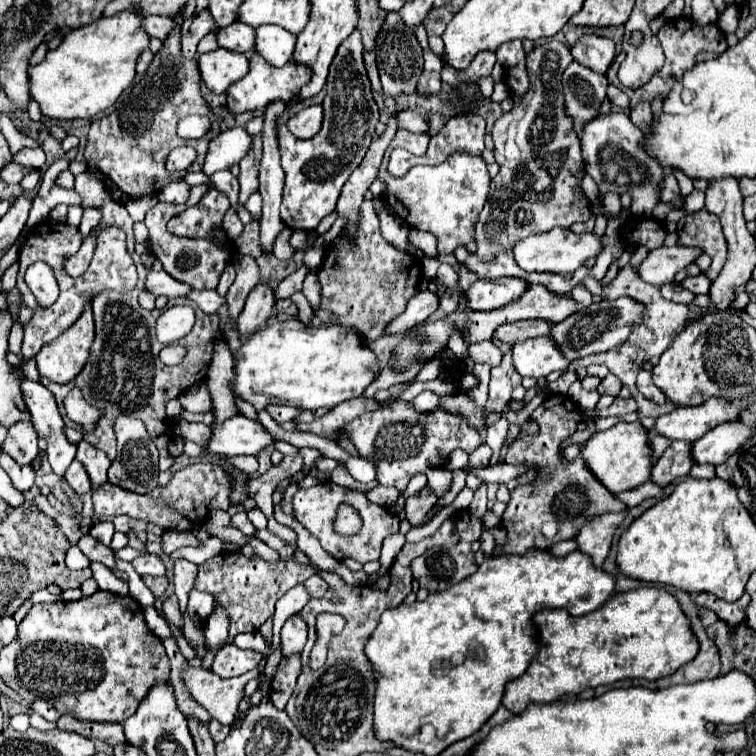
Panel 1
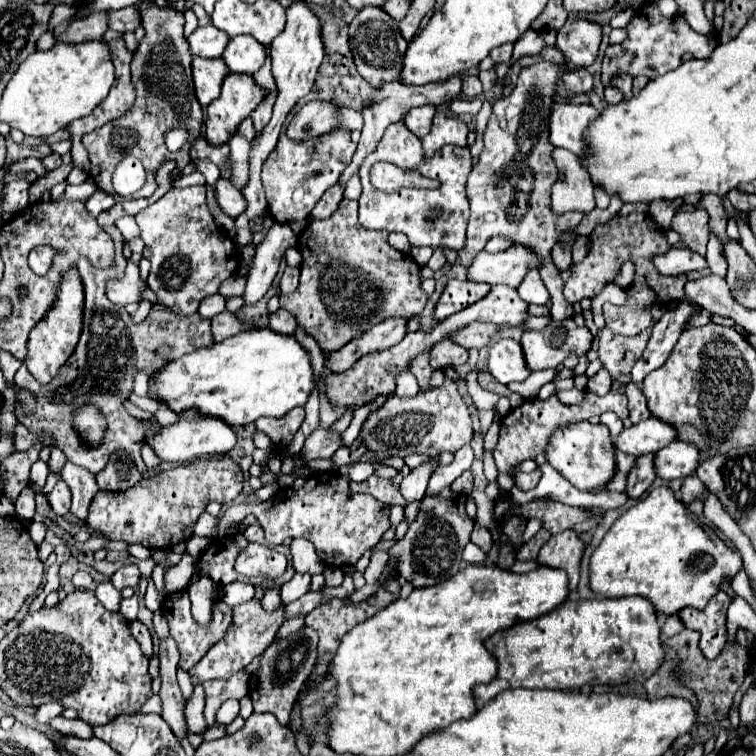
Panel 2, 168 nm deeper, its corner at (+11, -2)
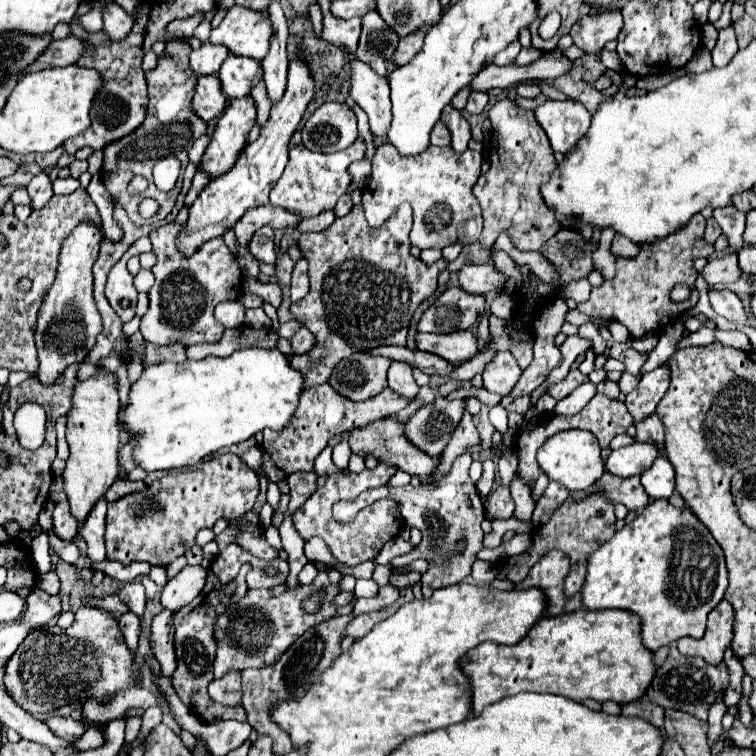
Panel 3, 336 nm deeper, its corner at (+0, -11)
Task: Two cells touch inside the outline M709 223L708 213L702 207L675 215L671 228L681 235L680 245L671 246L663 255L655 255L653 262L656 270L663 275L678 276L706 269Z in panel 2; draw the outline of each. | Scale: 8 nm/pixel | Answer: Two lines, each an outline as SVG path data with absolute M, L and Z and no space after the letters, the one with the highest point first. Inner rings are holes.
M702 207L693 211L680 211L672 219L671 228L681 235L680 245L705 256L709 240L708 213Z
M681 245L671 246L663 255L655 255L654 266L659 273L669 276L687 274L691 271L702 271L708 267L705 256Z

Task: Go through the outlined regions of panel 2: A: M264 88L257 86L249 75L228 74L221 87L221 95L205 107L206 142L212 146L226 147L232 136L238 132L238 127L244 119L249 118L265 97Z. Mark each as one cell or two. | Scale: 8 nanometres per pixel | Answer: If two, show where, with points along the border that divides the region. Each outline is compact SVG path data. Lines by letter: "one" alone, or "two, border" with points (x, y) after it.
A: one

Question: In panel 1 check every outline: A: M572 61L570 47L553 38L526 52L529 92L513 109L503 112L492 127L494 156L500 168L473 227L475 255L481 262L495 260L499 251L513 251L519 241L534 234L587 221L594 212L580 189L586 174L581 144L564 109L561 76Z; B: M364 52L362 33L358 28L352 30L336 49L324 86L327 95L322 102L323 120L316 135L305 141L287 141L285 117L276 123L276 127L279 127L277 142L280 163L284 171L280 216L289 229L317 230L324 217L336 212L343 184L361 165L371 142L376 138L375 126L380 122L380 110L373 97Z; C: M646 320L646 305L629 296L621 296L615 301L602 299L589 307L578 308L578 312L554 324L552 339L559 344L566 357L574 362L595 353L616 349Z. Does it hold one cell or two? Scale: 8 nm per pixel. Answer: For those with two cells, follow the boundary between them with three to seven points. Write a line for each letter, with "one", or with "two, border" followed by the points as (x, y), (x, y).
A: one
B: one
C: one

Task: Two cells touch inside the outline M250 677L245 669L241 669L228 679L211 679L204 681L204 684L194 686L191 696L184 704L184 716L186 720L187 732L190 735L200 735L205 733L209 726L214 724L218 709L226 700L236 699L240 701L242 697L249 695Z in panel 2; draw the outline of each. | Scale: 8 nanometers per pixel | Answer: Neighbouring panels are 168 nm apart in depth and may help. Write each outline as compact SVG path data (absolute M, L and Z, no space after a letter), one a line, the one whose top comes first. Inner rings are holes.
M241 669L228 679L211 679L204 681L205 708L204 717L208 726L214 724L218 709L226 700L236 699L249 695L250 677L245 669Z
M203 684L194 686L191 696L184 704L184 716L186 720L187 732L190 735L200 735L208 729L206 718L204 717L205 692Z

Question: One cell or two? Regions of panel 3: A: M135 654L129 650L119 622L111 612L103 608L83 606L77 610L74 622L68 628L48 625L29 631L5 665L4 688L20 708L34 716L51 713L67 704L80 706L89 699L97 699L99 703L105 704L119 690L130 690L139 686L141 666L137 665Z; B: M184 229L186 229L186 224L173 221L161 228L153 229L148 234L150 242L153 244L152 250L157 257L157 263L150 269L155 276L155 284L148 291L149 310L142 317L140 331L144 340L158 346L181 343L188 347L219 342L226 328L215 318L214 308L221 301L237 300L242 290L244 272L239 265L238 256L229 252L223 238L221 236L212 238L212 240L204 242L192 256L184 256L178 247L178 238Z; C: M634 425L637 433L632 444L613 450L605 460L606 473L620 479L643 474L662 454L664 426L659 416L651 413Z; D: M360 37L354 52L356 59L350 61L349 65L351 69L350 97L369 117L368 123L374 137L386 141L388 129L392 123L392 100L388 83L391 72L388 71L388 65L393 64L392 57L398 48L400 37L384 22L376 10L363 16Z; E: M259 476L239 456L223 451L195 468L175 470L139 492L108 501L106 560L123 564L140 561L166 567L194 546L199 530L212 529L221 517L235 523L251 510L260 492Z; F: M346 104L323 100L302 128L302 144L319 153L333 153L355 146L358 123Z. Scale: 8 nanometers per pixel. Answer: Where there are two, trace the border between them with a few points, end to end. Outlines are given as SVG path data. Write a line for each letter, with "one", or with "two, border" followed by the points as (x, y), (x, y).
A: one
B: one
C: two, border (635, 439), (651, 439), (661, 446)
D: two, border (356, 59), (366, 63), (380, 76), (387, 79)
E: one
F: one

